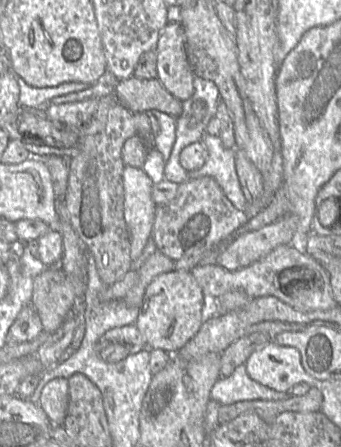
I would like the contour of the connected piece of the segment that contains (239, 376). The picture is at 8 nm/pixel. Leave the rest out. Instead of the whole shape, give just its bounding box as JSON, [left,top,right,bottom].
[210,363,290,405]

